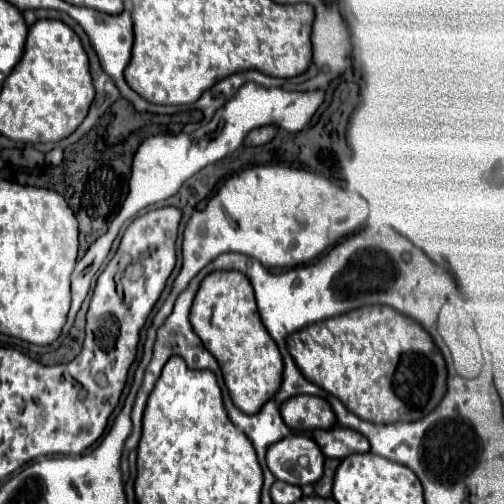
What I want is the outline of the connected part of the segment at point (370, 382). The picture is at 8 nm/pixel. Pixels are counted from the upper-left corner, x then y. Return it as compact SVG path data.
M367 305L317 325L309 325L289 337L289 353L309 381L341 399L343 405L359 419L371 423L423 419L441 403L447 391L445 359L431 335L417 321L387 305Z

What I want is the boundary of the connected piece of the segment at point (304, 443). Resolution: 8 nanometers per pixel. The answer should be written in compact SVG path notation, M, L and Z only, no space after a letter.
M289 435L267 451L269 471L291 485L313 485L323 475L323 453L309 435Z

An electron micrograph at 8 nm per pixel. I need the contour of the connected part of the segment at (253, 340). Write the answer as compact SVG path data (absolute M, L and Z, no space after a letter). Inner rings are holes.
M239 271L207 275L193 301L191 325L201 337L203 345L219 361L231 399L241 411L253 415L269 399L275 397L281 387L283 357L277 343L271 339L265 325L261 323L253 297L253 287L247 275Z

